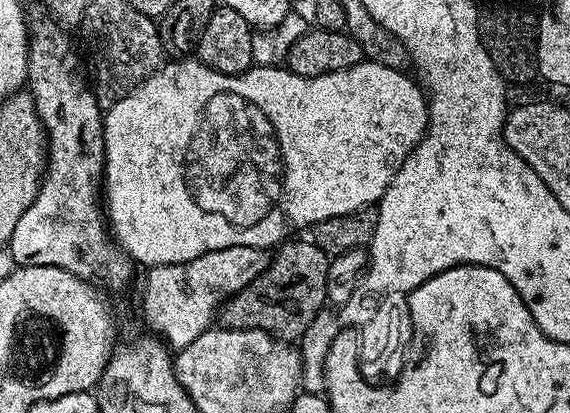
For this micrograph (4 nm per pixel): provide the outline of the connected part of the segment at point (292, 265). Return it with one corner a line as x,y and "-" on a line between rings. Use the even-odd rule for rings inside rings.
295,238
274,253
271,264
249,286
232,296
221,316
228,328
260,328
283,342
295,339
315,320
327,298
329,258
310,239
-
303,239
303,240
299,240
-
279,252
279,253
278,253

